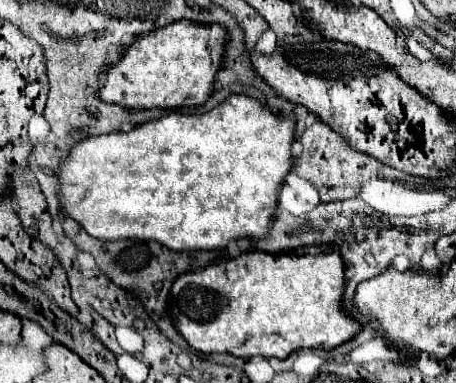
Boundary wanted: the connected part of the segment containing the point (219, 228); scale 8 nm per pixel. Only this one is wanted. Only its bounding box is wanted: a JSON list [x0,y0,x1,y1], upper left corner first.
[59,94,295,252]

